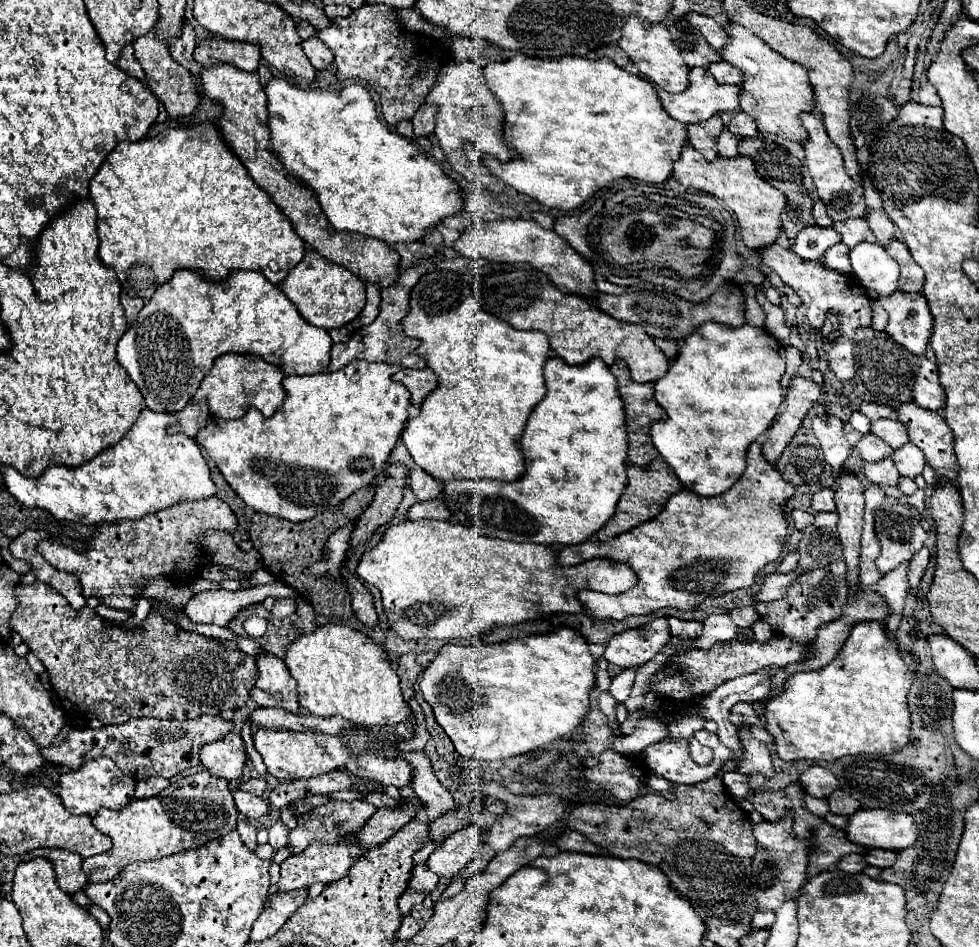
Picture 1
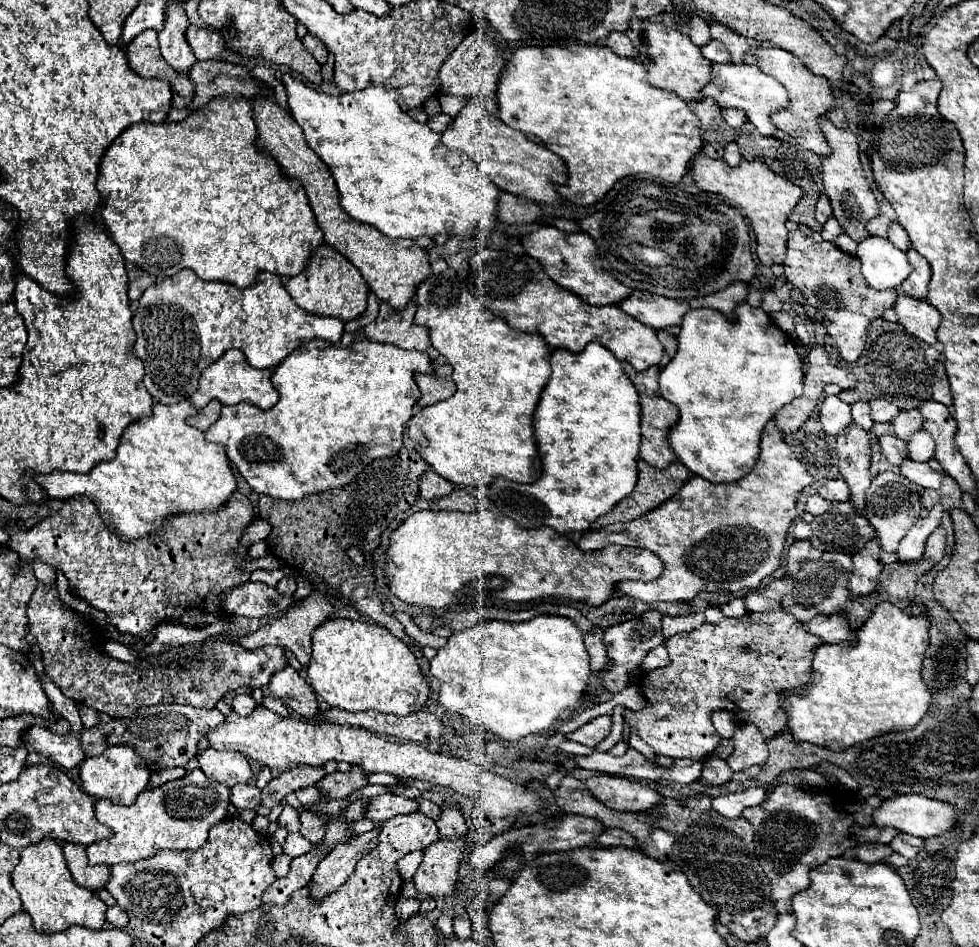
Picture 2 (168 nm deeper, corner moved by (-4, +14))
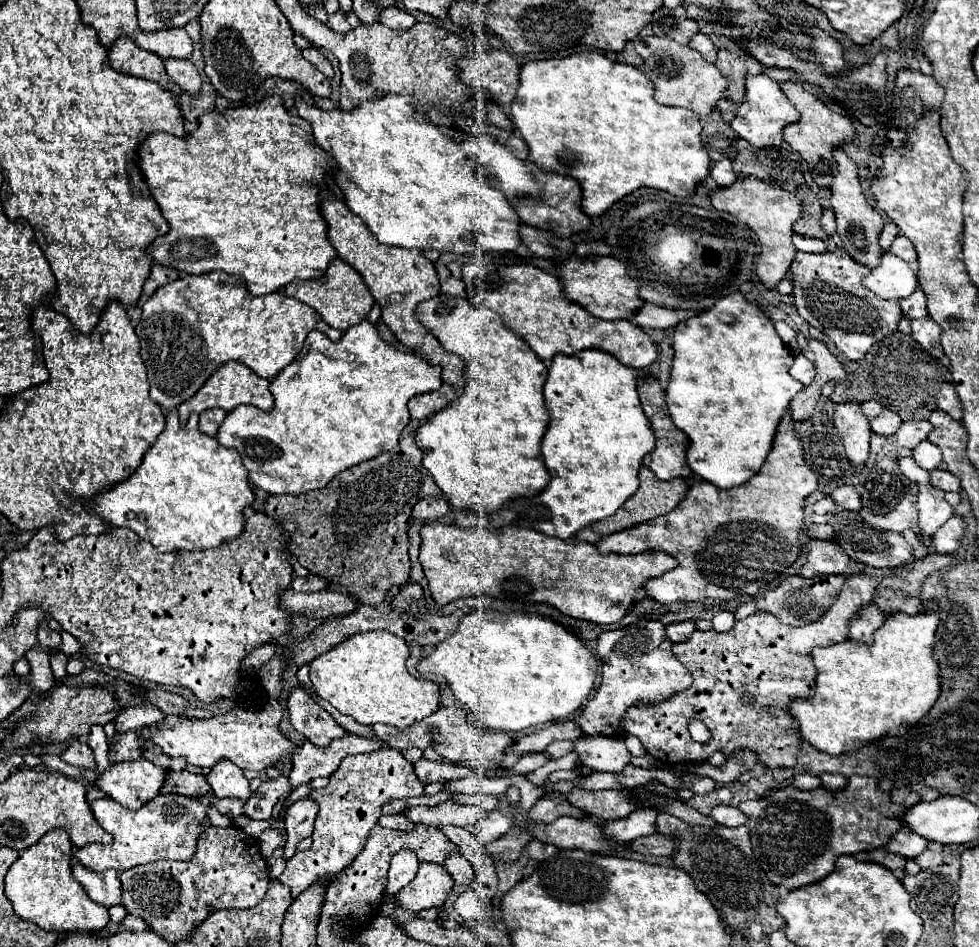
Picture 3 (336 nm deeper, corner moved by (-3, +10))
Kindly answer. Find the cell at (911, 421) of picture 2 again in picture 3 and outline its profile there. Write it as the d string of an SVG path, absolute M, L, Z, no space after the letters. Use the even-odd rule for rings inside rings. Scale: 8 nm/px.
M903 422L901 428L897 430L897 444L905 448L915 448L919 442L927 440L929 432L933 430L931 422Z

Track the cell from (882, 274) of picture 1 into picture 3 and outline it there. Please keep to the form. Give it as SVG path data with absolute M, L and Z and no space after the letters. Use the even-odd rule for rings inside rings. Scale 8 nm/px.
M885 252L877 268L863 278L863 286L885 300L901 300L915 292L917 276L913 266L903 262L899 256Z

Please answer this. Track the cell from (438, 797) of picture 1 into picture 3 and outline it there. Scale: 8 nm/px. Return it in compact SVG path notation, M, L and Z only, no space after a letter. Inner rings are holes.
M459 852L451 854L451 858L445 862L445 870L451 874L455 886L467 886L467 888L471 886L473 868L471 868L471 864L465 858L461 858Z

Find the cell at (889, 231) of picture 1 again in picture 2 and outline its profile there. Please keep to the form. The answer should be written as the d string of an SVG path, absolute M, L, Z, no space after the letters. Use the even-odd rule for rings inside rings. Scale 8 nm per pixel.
M894 222L894 224L888 228L888 240L892 240L892 244L898 246L900 250L908 250L908 248L910 248L908 234L906 234L906 230L904 230L898 222Z

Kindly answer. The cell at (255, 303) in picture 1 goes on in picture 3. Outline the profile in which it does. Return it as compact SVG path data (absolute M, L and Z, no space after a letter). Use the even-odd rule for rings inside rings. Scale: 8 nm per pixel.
M219 270L201 276L183 276L159 288L143 304L143 316L135 328L151 382L151 400L163 408L183 404L213 372L231 360L249 366L267 380L275 378L295 360L311 330L323 330L335 342L343 334L327 326L311 306L283 292L259 298L251 296L247 286L239 284L239 276Z

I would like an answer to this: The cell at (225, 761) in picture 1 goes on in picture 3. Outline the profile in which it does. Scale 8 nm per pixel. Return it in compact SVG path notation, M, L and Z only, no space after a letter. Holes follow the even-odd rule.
M219 762L215 768L211 768L207 774L207 782L211 784L217 798L247 800L251 796L249 780L233 762Z

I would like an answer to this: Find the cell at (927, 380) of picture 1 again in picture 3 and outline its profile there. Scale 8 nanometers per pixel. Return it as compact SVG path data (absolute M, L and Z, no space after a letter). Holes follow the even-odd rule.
M943 384L943 390L939 392L939 398L937 398L937 406L947 412L953 420L961 420L963 412L961 412L961 402L957 398L957 392L951 384Z

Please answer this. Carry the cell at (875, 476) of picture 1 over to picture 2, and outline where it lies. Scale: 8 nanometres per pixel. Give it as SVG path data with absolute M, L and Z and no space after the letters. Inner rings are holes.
M906 458L900 466L896 466L898 472L902 476L906 476L910 482L922 486L922 488L940 488L940 482L942 482L942 476L936 474L928 464L922 464L922 462L914 462L910 458Z

